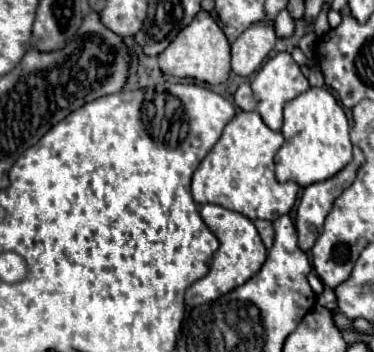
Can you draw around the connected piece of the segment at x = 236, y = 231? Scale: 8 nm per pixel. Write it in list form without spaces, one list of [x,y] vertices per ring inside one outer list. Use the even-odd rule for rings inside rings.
[[[204,204],[200,208],[200,216],[202,216],[204,224],[212,230],[212,234],[218,238],[220,248],[214,254],[214,260],[210,264],[210,272],[186,290],[186,304],[188,306],[200,306],[204,302],[212,302],[212,300],[228,294],[230,290],[234,290],[236,286],[240,286],[248,278],[252,278],[260,270],[260,266],[266,262],[266,248],[264,248],[264,244],[258,236],[258,230],[250,218],[246,218],[238,212],[226,210],[218,204]]]

